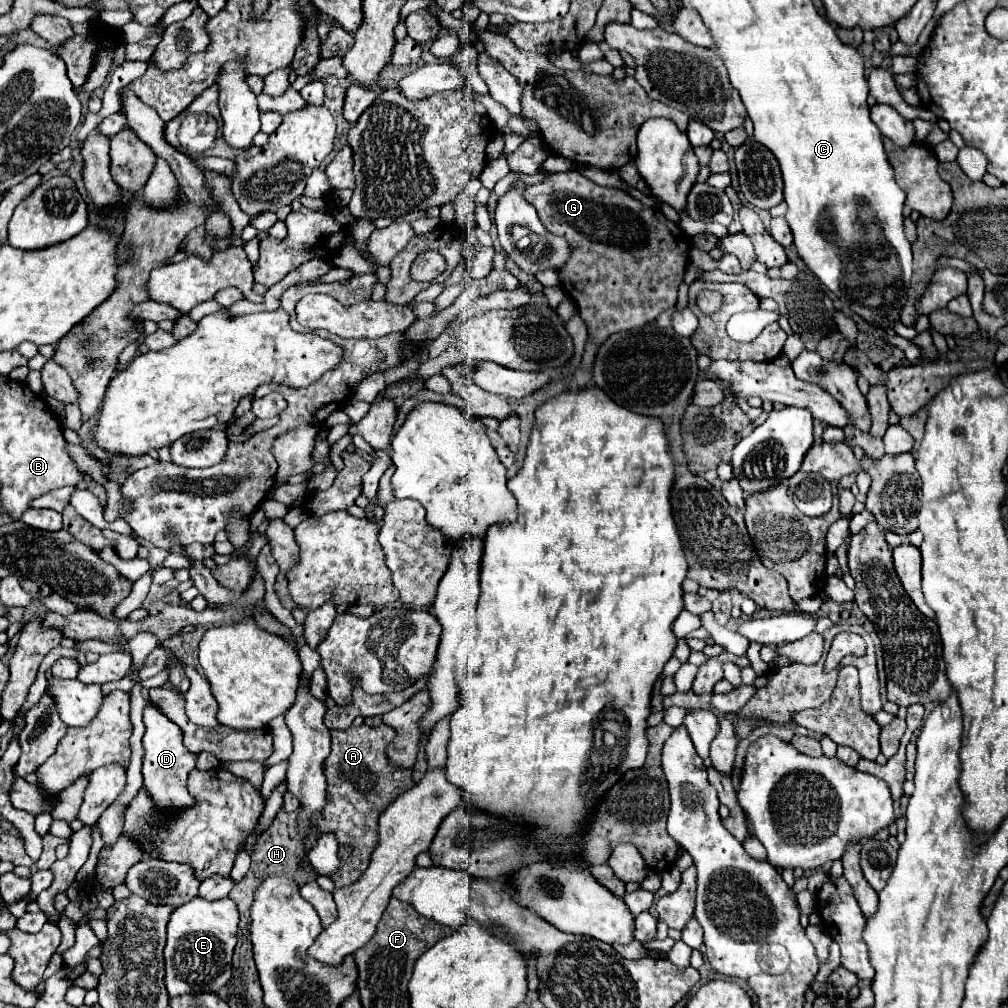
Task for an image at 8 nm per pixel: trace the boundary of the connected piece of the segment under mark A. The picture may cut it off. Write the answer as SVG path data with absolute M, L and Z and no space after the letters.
M390 725L380 727L350 727L344 731L332 731L332 753L326 761L326 779L328 779L328 805L322 815L316 819L318 833L310 837L306 847L314 847L316 839L324 831L332 831L338 837L340 845L352 845L354 857L344 861L342 867L332 875L336 887L348 887L354 883L370 865L370 855L378 843L378 819L382 811L402 793L414 787L412 771L406 779L394 779L396 767L390 763L386 749L396 739L396 729Z

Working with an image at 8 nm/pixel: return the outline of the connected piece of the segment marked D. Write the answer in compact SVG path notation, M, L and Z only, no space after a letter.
M148 699L144 707L144 765L142 765L142 775L144 775L144 787L154 795L156 803L160 807L190 807L194 799L186 791L186 777L196 765L196 755L190 753L184 743L182 743L182 731L176 723L172 723L162 711Z

